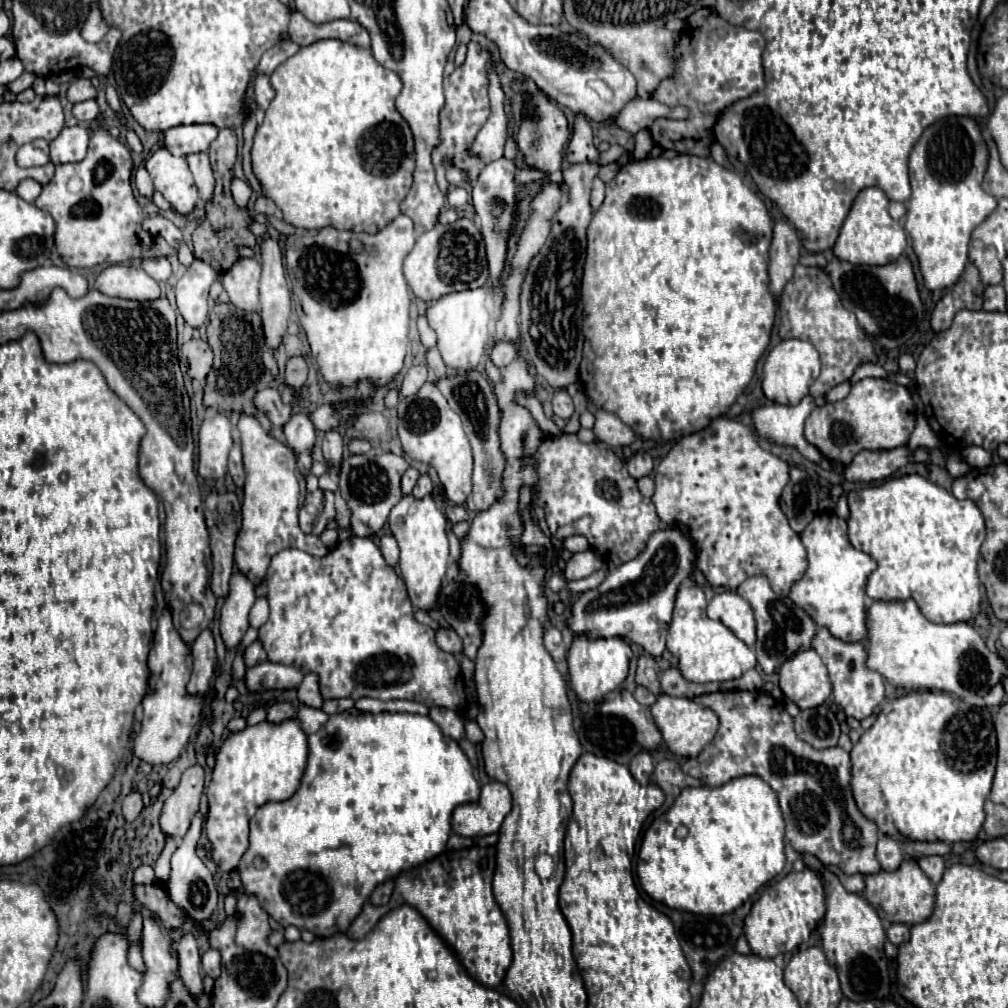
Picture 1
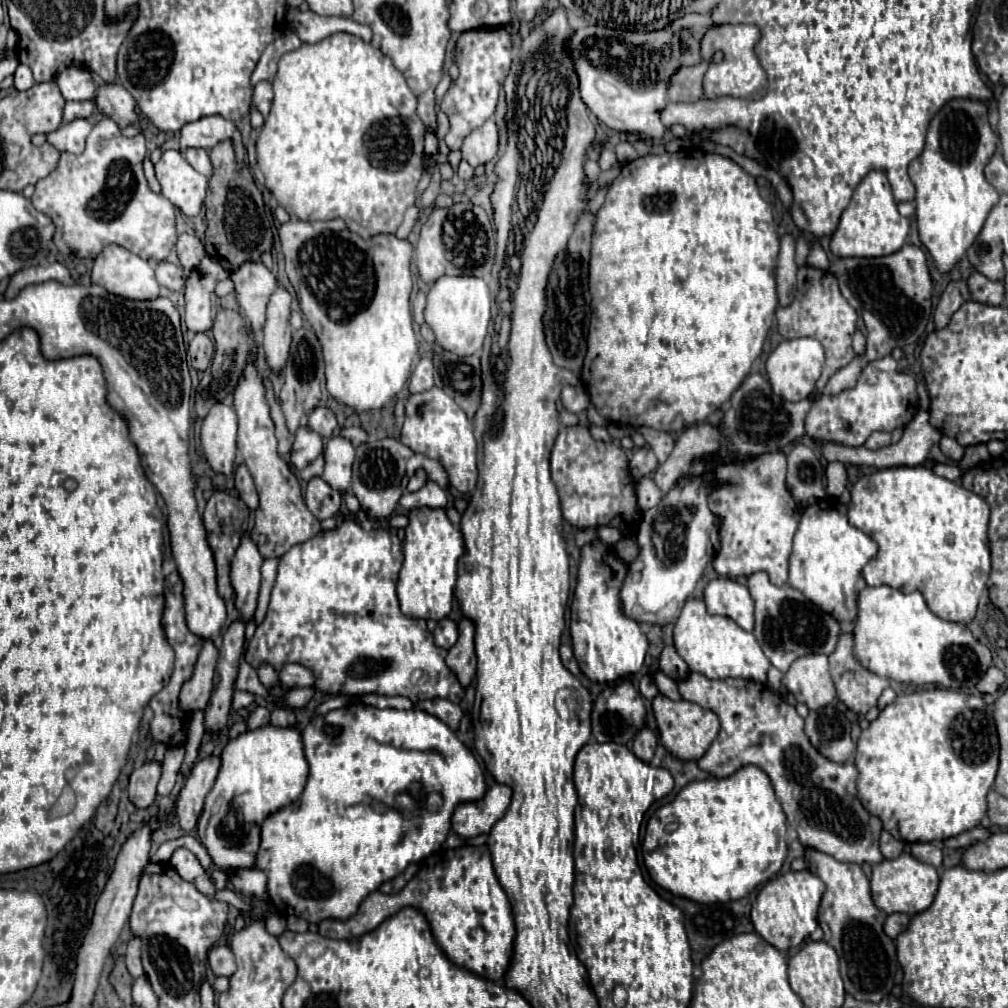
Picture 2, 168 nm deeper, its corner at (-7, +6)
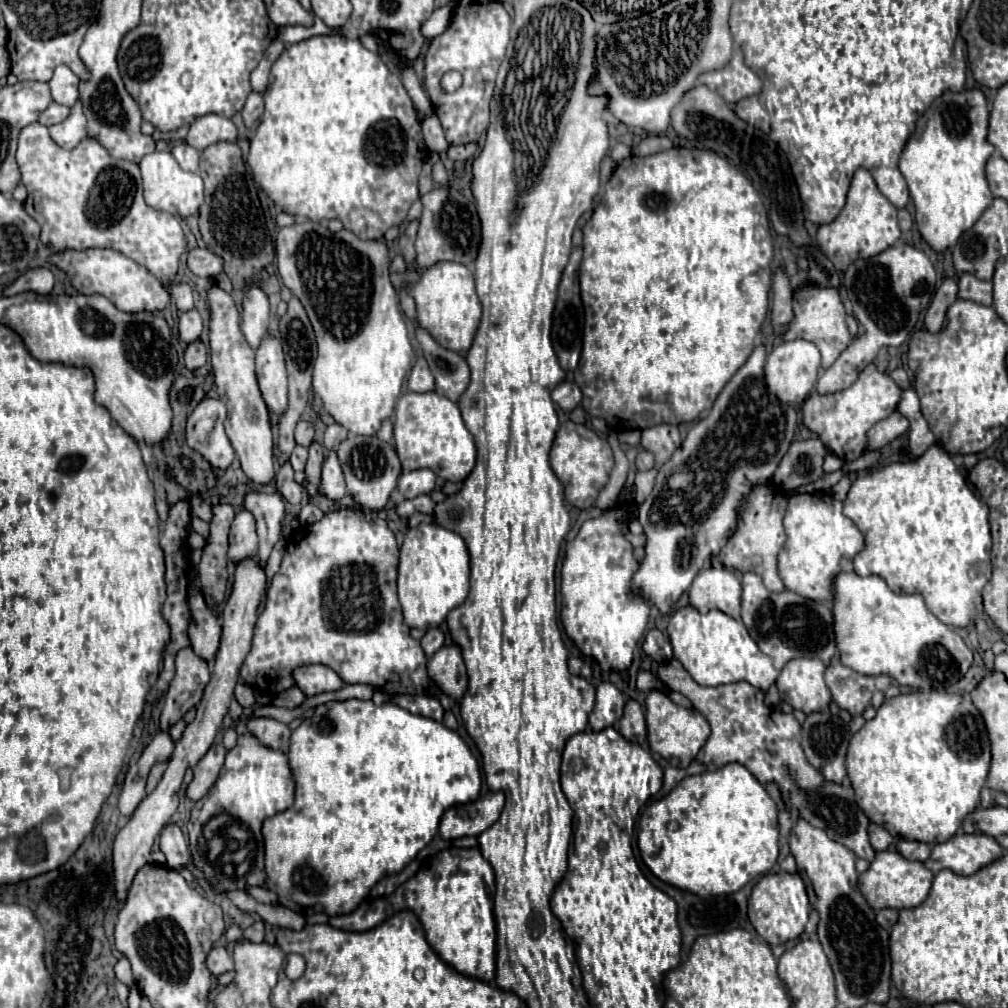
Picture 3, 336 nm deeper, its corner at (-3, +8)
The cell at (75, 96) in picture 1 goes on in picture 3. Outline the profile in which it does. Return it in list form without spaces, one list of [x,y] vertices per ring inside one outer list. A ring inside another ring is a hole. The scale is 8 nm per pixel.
[[[57,66],[53,78],[49,80],[51,96],[63,106],[73,106],[79,100],[79,78],[69,66]]]

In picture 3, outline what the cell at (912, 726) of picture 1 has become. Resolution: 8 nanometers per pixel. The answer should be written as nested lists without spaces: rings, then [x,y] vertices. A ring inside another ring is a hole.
[[[911,692],[911,694],[899,694],[895,698],[885,700],[881,704],[881,708],[877,710],[877,716],[873,720],[865,722],[865,726],[851,738],[849,750],[847,750],[847,776],[849,776],[851,786],[855,790],[857,806],[867,814],[867,818],[871,822],[885,826],[891,834],[897,834],[897,836],[901,836],[905,840],[925,842],[925,844],[947,842],[949,838],[953,838],[957,834],[957,830],[961,828],[965,816],[971,814],[979,804],[979,792],[981,792],[981,788],[983,788],[983,784],[987,780],[989,764],[991,764],[991,742],[989,742],[987,728],[985,728],[985,722],[981,718],[979,710],[973,706],[969,696],[949,694],[949,692]]]

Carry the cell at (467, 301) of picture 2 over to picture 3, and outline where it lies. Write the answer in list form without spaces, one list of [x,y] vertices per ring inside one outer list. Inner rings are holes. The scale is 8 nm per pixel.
[[[439,262],[427,268],[421,280],[411,288],[411,296],[417,304],[417,322],[425,328],[441,346],[455,352],[467,352],[475,338],[481,320],[481,302],[475,292],[473,272],[457,262]]]

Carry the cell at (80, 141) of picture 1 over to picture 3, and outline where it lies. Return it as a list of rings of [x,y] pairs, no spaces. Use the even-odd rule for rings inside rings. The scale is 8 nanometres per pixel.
[[[77,102],[71,108],[71,116],[59,124],[53,124],[49,128],[49,134],[55,144],[59,144],[65,150],[71,150],[85,138],[87,134],[85,126],[87,126],[87,120],[83,118],[83,108],[81,108],[81,102]]]

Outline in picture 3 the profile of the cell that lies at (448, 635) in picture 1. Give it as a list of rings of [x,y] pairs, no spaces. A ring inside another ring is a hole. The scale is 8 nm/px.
[[[429,628],[427,634],[421,638],[421,646],[425,650],[425,654],[431,658],[441,646],[445,644],[445,634],[441,632],[441,628]]]

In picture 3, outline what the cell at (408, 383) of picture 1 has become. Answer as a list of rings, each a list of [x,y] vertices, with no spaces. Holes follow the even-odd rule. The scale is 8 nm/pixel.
[[[417,358],[411,374],[409,374],[409,380],[407,380],[407,388],[411,392],[429,392],[435,388],[435,382],[433,382],[433,376],[427,368],[427,362],[425,358]]]

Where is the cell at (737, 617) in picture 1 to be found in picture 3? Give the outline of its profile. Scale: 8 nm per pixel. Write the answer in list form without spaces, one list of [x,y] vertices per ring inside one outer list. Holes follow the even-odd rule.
[[[709,568],[697,574],[691,584],[689,600],[701,614],[721,610],[735,620],[741,620],[741,582],[727,568]]]

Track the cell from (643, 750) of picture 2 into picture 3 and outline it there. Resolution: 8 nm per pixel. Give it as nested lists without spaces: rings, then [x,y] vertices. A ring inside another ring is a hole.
[[[629,700],[625,704],[625,714],[623,718],[619,720],[619,732],[623,734],[623,738],[627,738],[629,742],[645,742],[647,740],[647,726],[645,726],[645,714],[643,714],[643,708],[635,702],[635,700]]]

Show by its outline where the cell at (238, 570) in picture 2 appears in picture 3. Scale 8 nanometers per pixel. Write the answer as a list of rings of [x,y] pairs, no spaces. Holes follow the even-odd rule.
[[[241,510],[235,516],[229,532],[229,562],[237,566],[247,558],[257,558],[257,532],[251,512]]]

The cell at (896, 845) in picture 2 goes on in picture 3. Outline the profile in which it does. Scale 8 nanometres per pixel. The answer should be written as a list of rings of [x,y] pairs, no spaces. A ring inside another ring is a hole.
[[[871,824],[869,826],[869,840],[871,840],[873,850],[877,850],[877,852],[887,850],[893,844],[893,836],[879,824]]]

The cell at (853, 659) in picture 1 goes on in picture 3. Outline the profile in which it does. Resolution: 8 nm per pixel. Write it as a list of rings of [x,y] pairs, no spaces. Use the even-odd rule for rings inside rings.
[[[839,654],[831,658],[831,664],[825,670],[825,684],[833,694],[833,700],[839,708],[851,712],[851,716],[861,716],[869,706],[873,692],[887,690],[891,686],[889,676],[863,676],[841,664]]]

